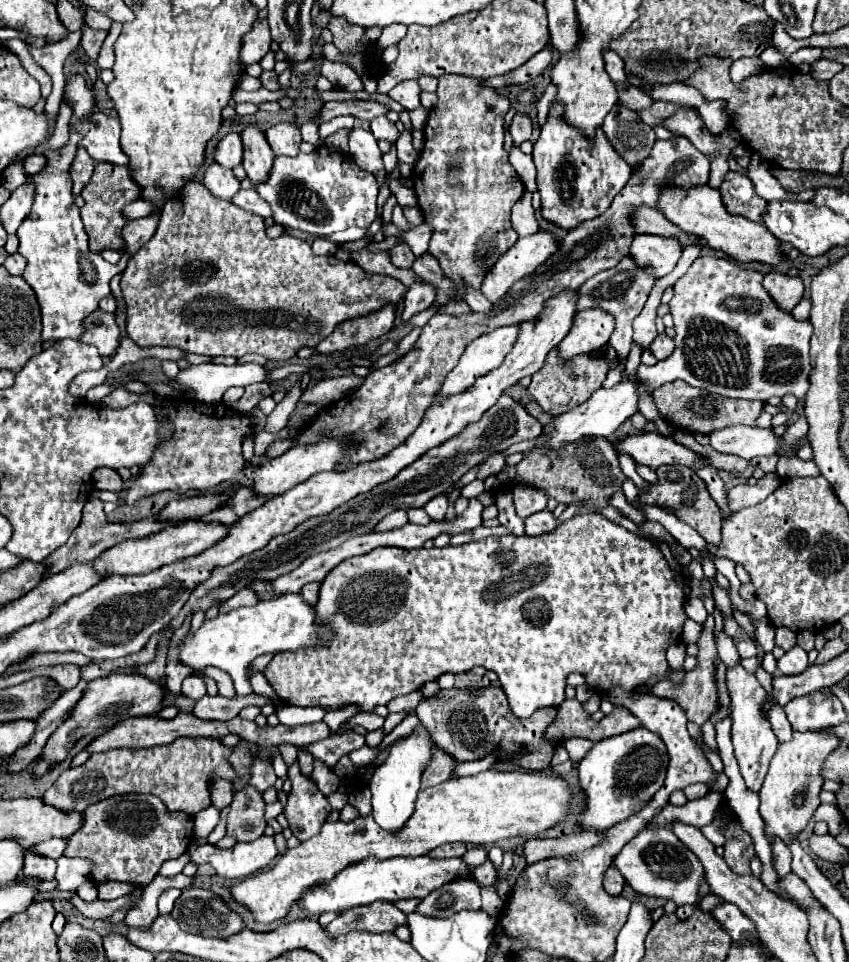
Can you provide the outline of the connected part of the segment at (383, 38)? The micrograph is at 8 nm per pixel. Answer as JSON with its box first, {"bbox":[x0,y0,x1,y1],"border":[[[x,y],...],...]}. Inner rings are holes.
{"bbox":[378,25,406,47],"border":[[[404,25],[384,27],[384,29],[382,29],[382,35],[380,35],[380,39],[378,39],[378,45],[380,45],[380,47],[394,45],[394,43],[398,43],[404,35],[406,35],[406,27],[404,27]]]}

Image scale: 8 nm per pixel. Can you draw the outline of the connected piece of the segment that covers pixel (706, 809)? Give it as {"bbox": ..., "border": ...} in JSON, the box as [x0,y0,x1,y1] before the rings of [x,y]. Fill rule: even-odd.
{"bbox":[652,793,722,829],"border":[[[708,793],[702,799],[688,801],[684,807],[666,805],[654,819],[652,825],[670,825],[672,821],[684,821],[698,829],[706,827],[714,819],[716,805],[722,801],[722,793]]]}

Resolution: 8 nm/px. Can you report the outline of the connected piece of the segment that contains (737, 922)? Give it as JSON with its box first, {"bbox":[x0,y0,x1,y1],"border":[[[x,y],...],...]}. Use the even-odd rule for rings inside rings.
{"bbox":[712,903,758,943],"border":[[[724,903],[720,907],[716,907],[712,911],[712,915],[724,925],[724,929],[730,933],[732,941],[734,943],[740,943],[742,941],[742,933],[752,933],[756,939],[758,939],[758,933],[756,933],[756,927],[752,925],[752,921],[748,921],[748,917],[744,917],[744,913],[740,913],[740,909],[732,903]]]}

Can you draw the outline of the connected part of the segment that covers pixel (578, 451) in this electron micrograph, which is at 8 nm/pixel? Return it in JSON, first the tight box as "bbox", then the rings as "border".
{"bbox":[496,437,626,511],"border":[[[580,437],[578,441],[562,445],[562,449],[538,447],[524,455],[524,459],[516,465],[516,479],[508,483],[500,483],[496,493],[514,489],[516,485],[528,485],[540,489],[546,497],[556,499],[564,505],[578,503],[580,507],[592,507],[600,511],[610,505],[610,497],[616,491],[622,491],[622,483],[626,475],[620,469],[616,449],[604,437]]]}

